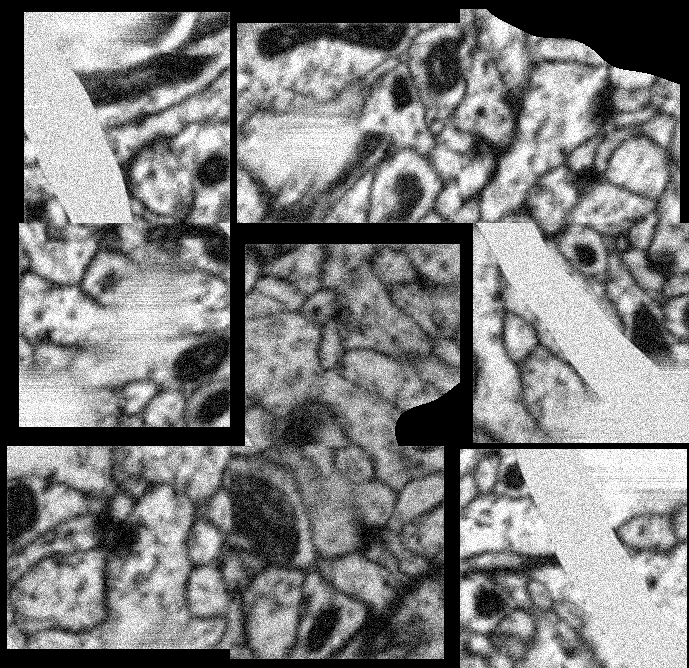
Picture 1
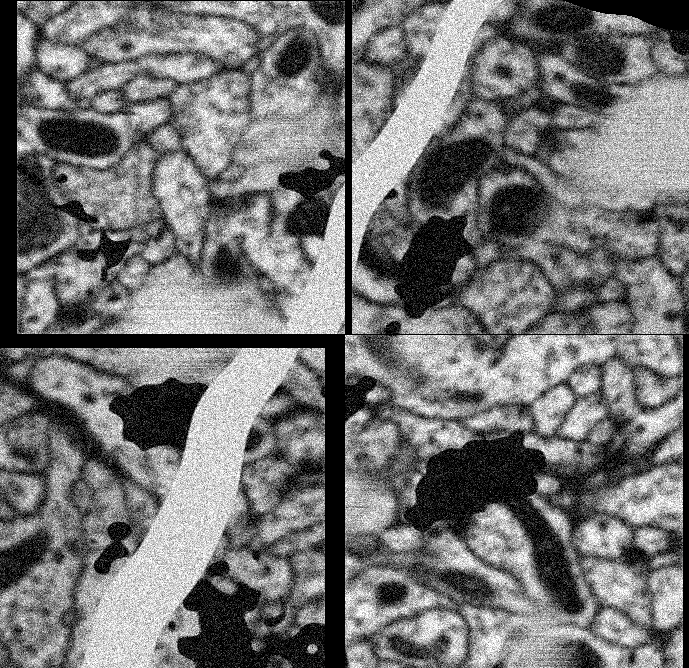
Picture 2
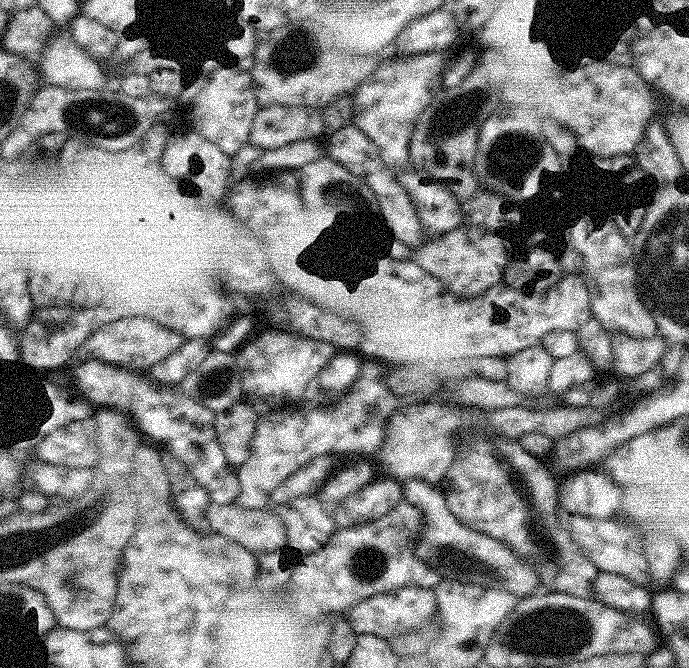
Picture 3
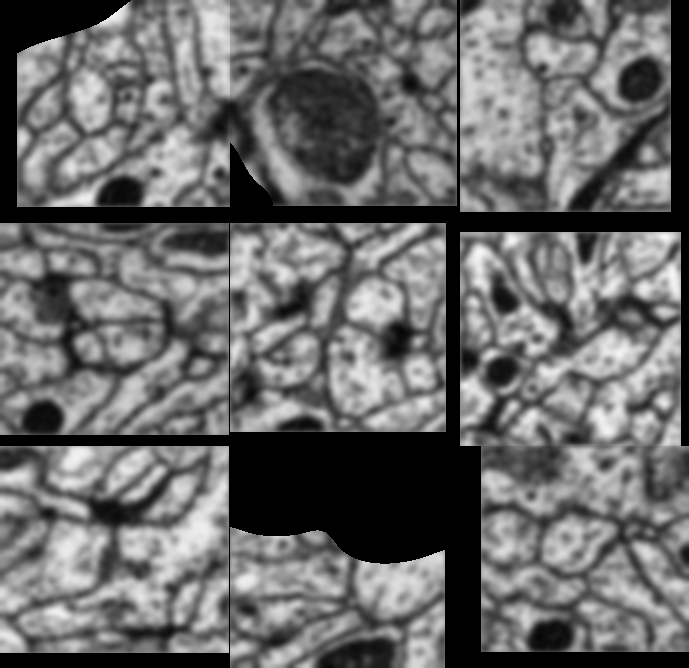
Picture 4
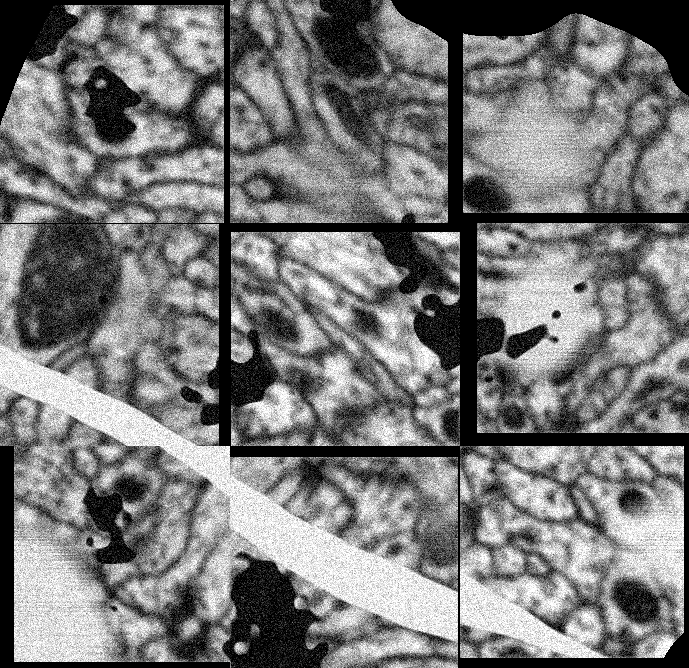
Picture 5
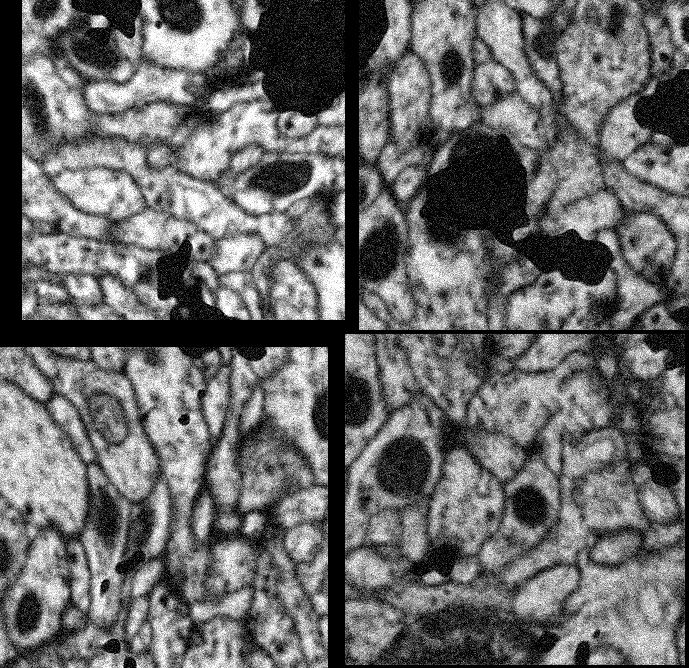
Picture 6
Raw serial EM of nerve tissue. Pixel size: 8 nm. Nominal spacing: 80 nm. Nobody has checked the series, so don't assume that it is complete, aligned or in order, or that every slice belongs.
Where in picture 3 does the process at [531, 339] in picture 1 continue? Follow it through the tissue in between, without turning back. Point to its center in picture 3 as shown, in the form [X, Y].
[434, 31]

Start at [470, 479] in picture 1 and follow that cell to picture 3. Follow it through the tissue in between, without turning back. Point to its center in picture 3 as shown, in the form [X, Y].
[133, 344]

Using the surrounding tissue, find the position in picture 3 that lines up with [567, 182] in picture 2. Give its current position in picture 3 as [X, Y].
[562, 126]

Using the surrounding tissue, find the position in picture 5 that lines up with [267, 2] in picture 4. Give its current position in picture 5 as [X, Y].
[90, 150]

